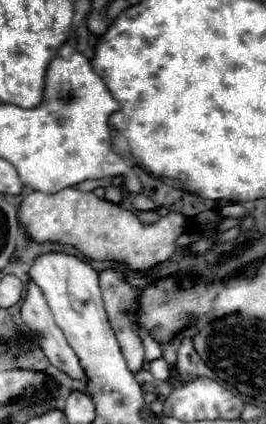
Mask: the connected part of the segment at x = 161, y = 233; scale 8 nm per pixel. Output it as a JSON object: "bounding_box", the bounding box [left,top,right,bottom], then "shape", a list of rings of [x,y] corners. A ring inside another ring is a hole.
{"bounding_box":[18,188,186,272],"shape":[[[64,188],[56,194],[42,194],[42,192],[28,194],[20,202],[18,220],[24,224],[26,232],[36,242],[50,240],[50,242],[72,244],[90,260],[118,260],[140,272],[148,270],[152,264],[168,260],[174,254],[178,236],[184,234],[184,230],[186,230],[186,216],[182,216],[182,214],[168,214],[168,216],[156,220],[154,224],[144,224],[144,222],[140,222],[140,218],[134,212],[124,210],[118,204],[112,204],[108,200],[102,200],[94,192],[80,192],[78,188]]]}

